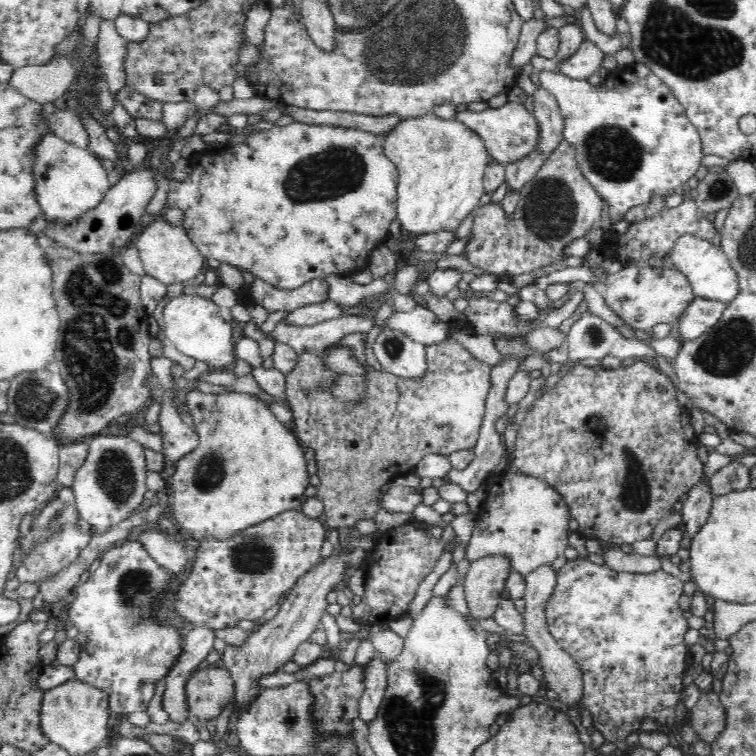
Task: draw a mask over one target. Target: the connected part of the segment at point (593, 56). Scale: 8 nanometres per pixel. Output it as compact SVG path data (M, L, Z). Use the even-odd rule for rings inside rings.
M584 36L578 45L578 50L566 62L559 64L560 72L570 78L586 79L602 66L604 55L602 48L596 42Z

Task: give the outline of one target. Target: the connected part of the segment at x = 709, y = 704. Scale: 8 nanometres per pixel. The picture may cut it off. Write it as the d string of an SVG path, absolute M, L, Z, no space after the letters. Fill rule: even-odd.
M712 690L701 693L698 700L687 710L688 723L694 728L697 738L713 741L723 729L725 714L718 695Z

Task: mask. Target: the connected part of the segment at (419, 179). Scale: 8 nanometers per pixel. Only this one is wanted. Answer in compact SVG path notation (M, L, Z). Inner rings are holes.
M432 111L403 118L385 136L383 153L398 170L397 219L402 228L417 234L460 225L483 195L482 169L488 163L487 149L483 140L469 126L453 118L440 118Z

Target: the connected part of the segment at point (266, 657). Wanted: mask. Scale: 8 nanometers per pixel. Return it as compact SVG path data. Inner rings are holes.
M339 541L328 556L320 555L319 559L314 561L314 564L310 565L310 568L307 568L306 572L286 591L274 617L264 625L260 625L256 632L250 632L248 646L242 652L229 646L222 650L219 659L229 670L235 684L235 706L238 706L238 710L258 694L254 680L260 674L275 672L278 666L290 661L296 647L321 626L320 618L326 612L328 605L326 596L345 585L348 576L348 558L350 558L348 544Z

